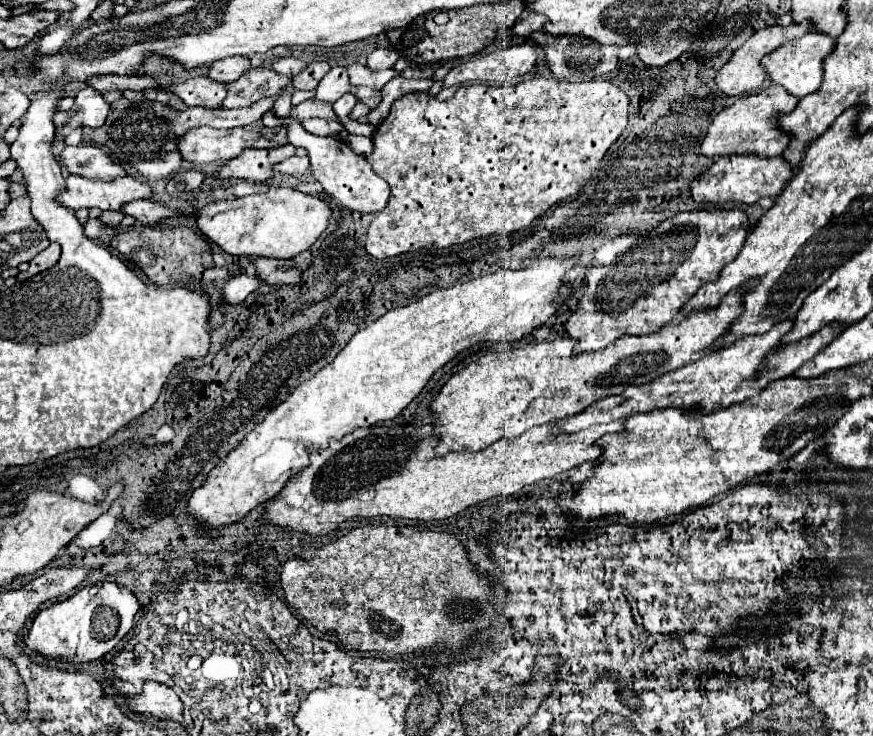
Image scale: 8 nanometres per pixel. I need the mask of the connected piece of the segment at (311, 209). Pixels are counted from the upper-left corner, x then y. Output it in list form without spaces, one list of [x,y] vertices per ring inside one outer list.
[[[270,187],[266,193],[210,203],[198,211],[196,221],[200,233],[230,255],[290,259],[306,251],[322,235],[330,213],[330,207],[318,197],[290,187]]]

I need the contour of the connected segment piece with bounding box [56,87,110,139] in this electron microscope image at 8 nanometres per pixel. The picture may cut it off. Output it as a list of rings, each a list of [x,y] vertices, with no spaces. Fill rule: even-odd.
[[[86,87],[76,95],[74,109],[76,109],[76,115],[70,119],[70,123],[56,131],[56,135],[60,139],[64,139],[76,127],[86,127],[86,125],[88,127],[102,127],[110,105],[92,87]]]

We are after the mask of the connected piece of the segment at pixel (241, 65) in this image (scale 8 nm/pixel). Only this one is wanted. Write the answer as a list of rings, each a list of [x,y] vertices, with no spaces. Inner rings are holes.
[[[226,57],[226,59],[214,61],[214,65],[208,67],[208,75],[210,75],[210,79],[214,79],[218,83],[230,83],[230,81],[238,79],[240,73],[248,67],[250,67],[248,57]]]

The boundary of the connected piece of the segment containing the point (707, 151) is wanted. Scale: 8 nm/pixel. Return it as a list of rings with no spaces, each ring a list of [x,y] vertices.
[[[768,85],[766,89],[738,99],[734,105],[722,109],[706,131],[706,139],[700,145],[700,153],[704,155],[742,155],[742,153],[758,153],[758,155],[782,155],[786,147],[790,147],[792,135],[784,131],[778,123],[782,115],[788,115],[796,109],[798,97],[786,93],[782,85]]]

